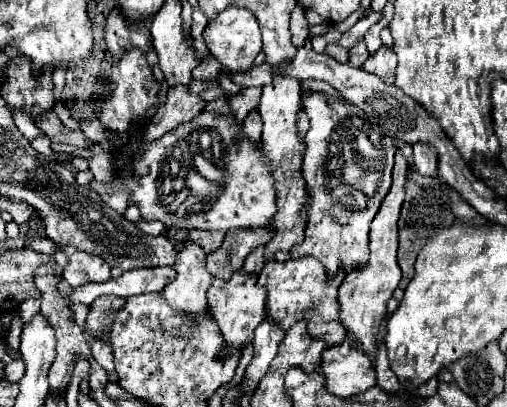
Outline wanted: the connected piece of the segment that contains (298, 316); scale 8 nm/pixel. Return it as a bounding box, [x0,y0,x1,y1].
[259,257,347,347]

